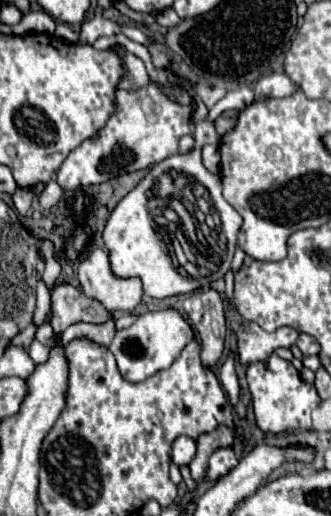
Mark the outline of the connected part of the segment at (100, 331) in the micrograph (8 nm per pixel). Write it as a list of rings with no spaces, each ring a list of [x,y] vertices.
[[[112,318],[104,324],[86,324],[86,322],[82,322],[82,324],[72,324],[70,328],[66,328],[62,332],[62,342],[68,344],[74,338],[90,338],[100,346],[108,346],[110,340],[114,338],[114,332],[116,332],[116,328],[114,328]]]

